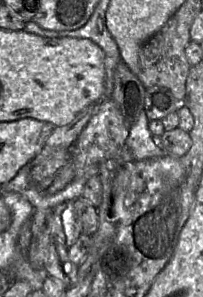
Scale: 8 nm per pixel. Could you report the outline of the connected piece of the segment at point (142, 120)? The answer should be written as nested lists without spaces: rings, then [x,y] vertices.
[[[144,110],[139,114],[137,121],[130,127],[126,140],[126,147],[133,154],[135,160],[146,160],[163,156],[165,152],[159,147],[157,141],[149,130],[149,119]]]

